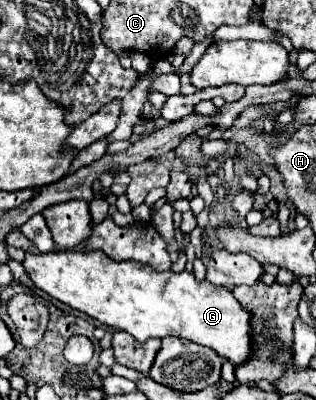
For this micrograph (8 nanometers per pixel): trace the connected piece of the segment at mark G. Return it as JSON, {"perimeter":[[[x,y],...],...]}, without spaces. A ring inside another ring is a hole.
{"perimeter":[[[98,250],[28,252],[22,264],[40,290],[114,330],[128,332],[138,342],[178,336],[212,348],[234,366],[242,366],[250,358],[252,314],[238,304],[228,288],[212,286],[206,280],[196,282],[192,272],[158,272],[152,266],[138,262],[114,262]]]}

